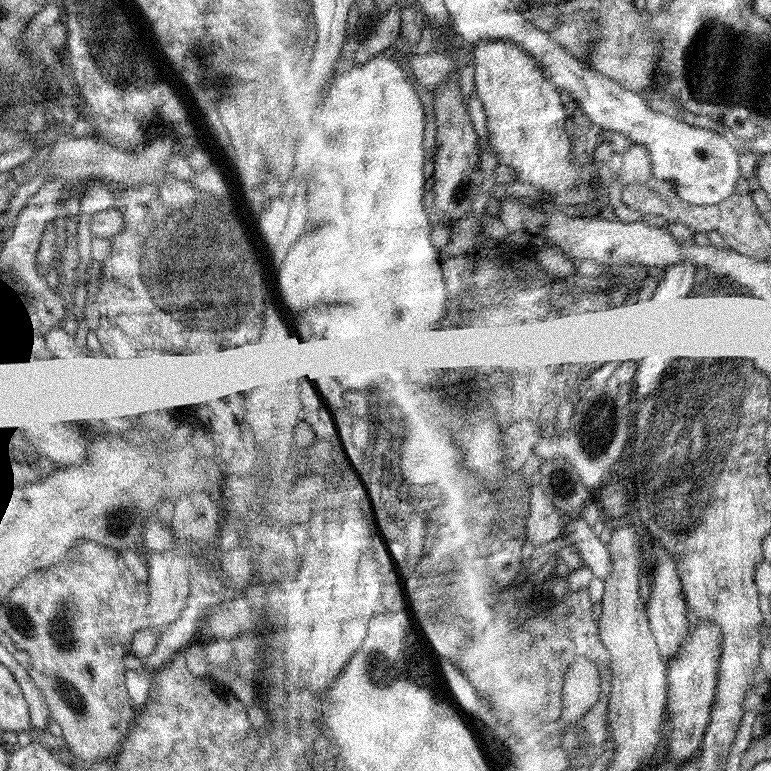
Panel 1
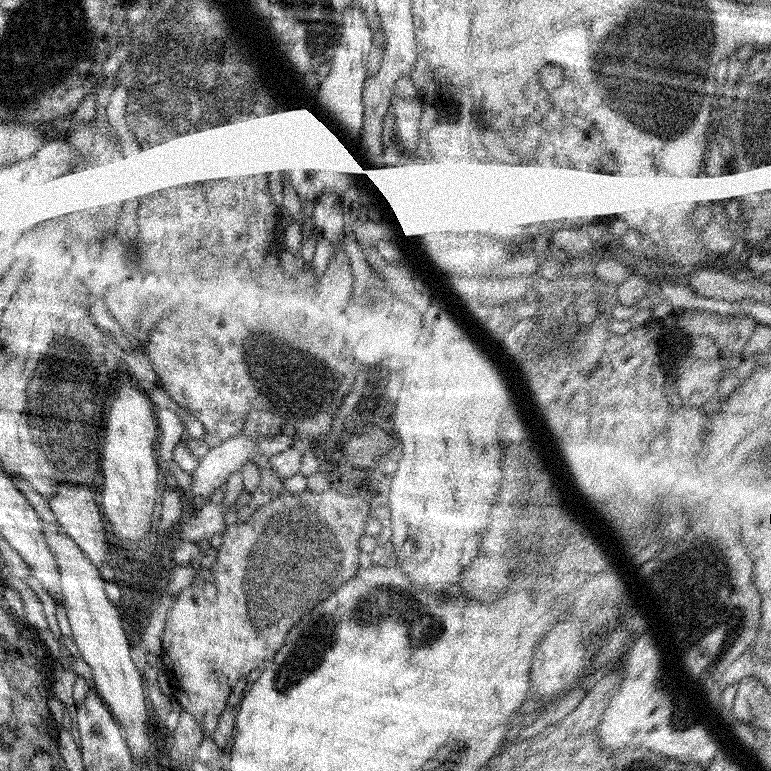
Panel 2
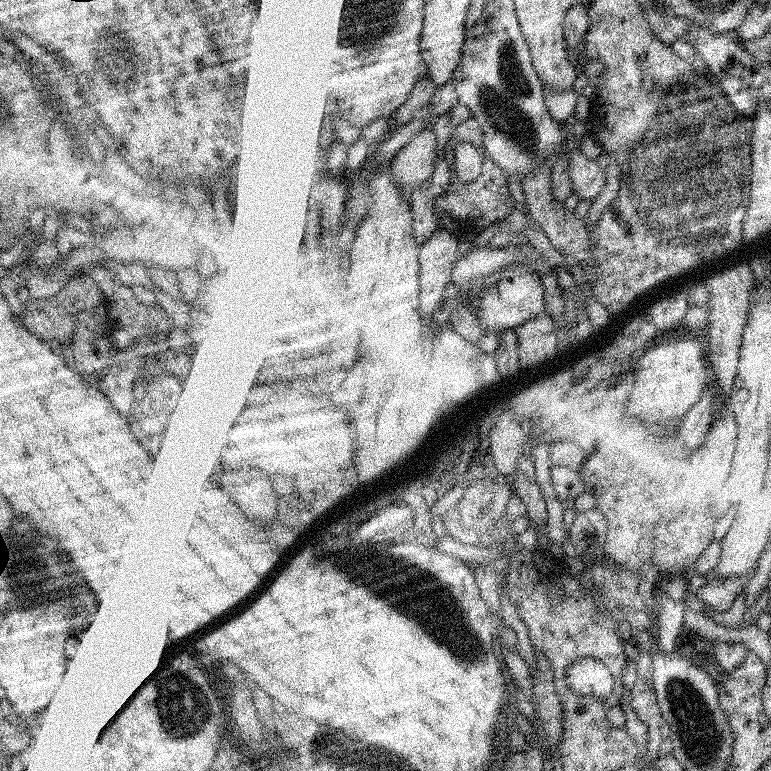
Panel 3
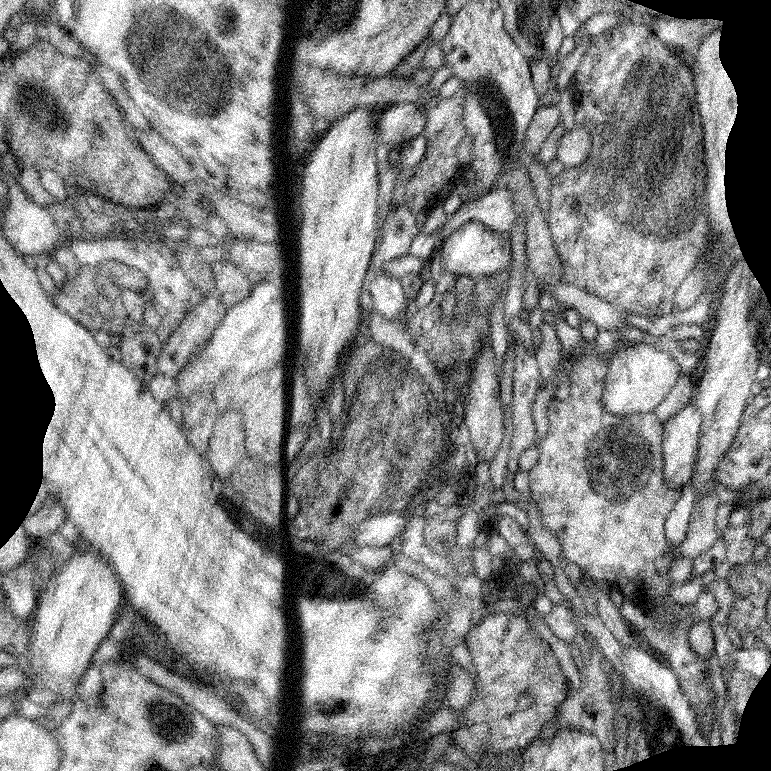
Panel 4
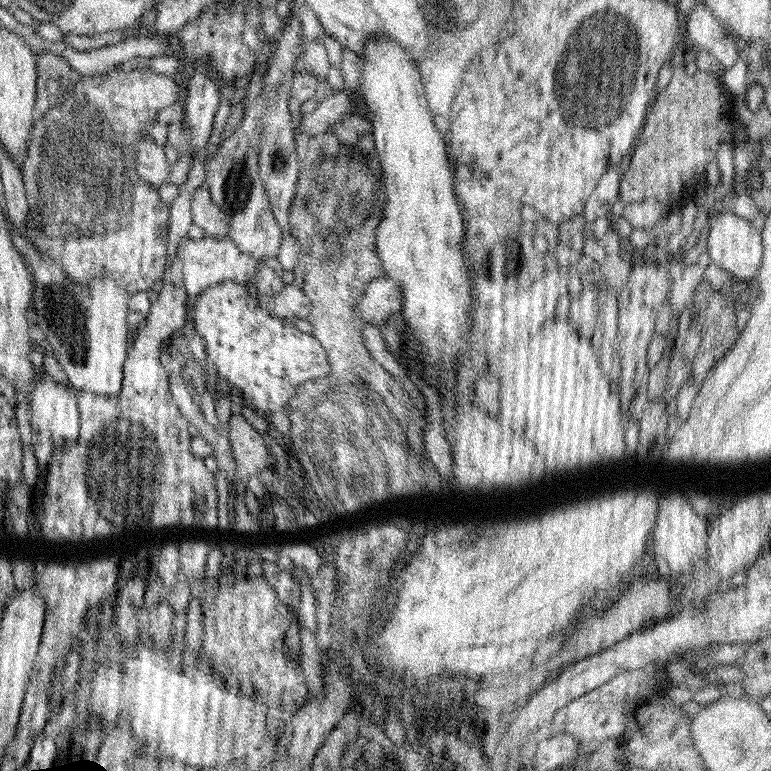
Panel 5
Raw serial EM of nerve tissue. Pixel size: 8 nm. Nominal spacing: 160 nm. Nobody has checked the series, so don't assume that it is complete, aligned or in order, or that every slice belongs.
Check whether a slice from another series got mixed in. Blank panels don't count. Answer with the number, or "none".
none

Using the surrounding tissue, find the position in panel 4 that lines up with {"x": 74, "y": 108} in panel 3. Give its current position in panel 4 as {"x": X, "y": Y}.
{"x": 129, "y": 101}

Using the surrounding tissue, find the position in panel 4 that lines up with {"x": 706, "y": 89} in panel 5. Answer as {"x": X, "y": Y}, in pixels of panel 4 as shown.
{"x": 45, "y": 72}

